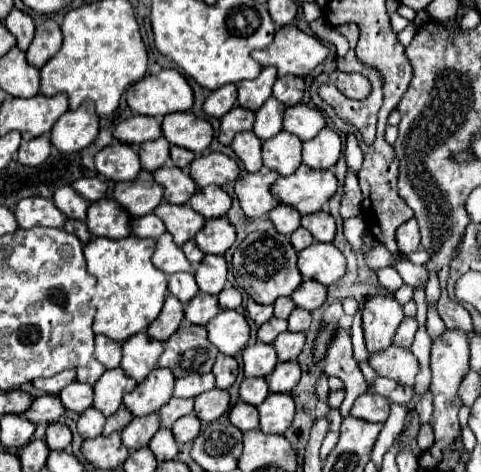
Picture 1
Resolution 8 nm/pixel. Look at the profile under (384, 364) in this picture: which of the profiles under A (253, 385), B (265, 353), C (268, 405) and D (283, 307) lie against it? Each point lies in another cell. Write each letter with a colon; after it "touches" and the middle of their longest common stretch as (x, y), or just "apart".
A: apart
B: apart
C: apart
D: apart

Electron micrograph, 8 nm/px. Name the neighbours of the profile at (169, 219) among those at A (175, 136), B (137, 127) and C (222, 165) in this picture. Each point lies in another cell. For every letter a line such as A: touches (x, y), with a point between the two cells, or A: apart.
A: apart
B: apart
C: apart

